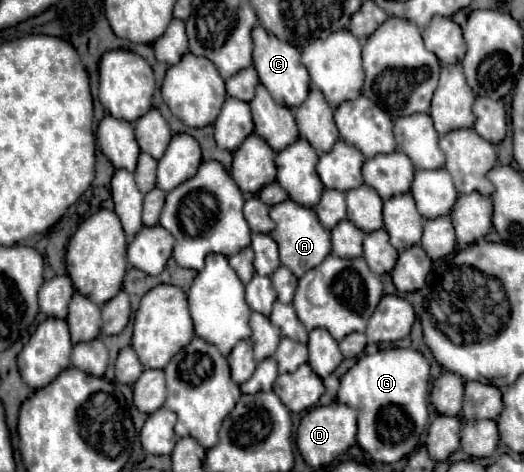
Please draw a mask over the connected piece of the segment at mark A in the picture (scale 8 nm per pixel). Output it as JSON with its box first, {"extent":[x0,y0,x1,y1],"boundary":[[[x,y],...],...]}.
{"extent":[270,199,332,277],"boundary":[[[290,199],[284,203],[278,203],[270,209],[270,217],[276,223],[276,229],[270,233],[270,237],[280,247],[280,261],[284,267],[288,267],[296,277],[302,277],[312,267],[320,265],[324,257],[332,251],[330,243],[330,231],[322,227],[322,223],[316,219],[314,209],[300,207],[298,203],[292,203]]]}

